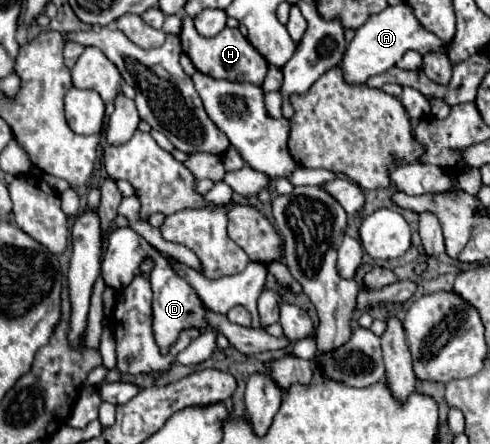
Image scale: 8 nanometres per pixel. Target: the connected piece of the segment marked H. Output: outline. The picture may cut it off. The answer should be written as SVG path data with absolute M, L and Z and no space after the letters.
M184 16L184 26L182 26L182 48L190 56L192 64L196 66L198 72L216 78L216 80L230 80L230 82L250 82L260 86L264 82L264 76L268 72L268 62L266 58L240 34L240 30L222 30L220 34L206 38L200 36L192 24L192 18Z

